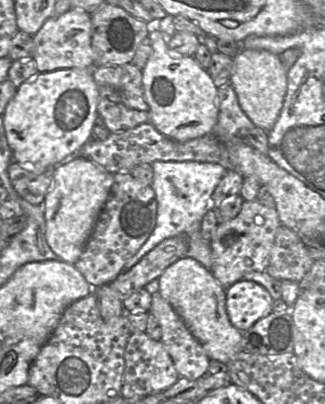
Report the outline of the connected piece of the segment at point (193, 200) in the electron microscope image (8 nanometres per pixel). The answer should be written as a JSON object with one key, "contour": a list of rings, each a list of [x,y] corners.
{"contour":[[[157,161],[152,163],[152,167],[152,189],[157,200],[156,226],[147,241],[125,264],[123,272],[129,271],[163,240],[178,235],[186,235],[188,238],[187,257],[204,264],[210,244],[201,237],[202,219],[208,210],[213,209],[212,194],[228,170],[217,163],[197,161]]]}

